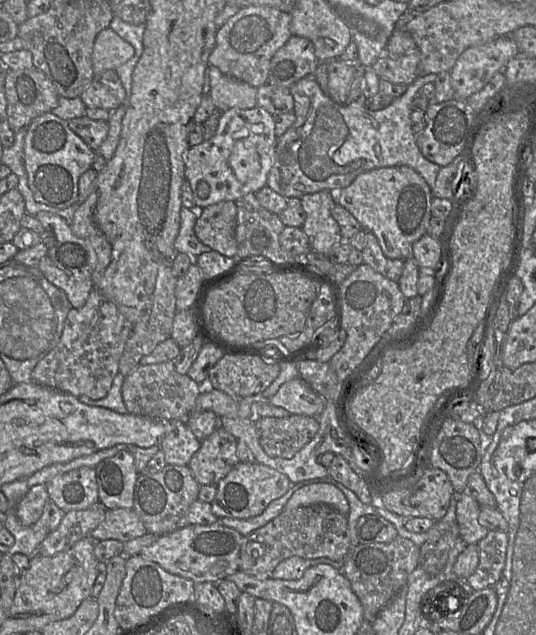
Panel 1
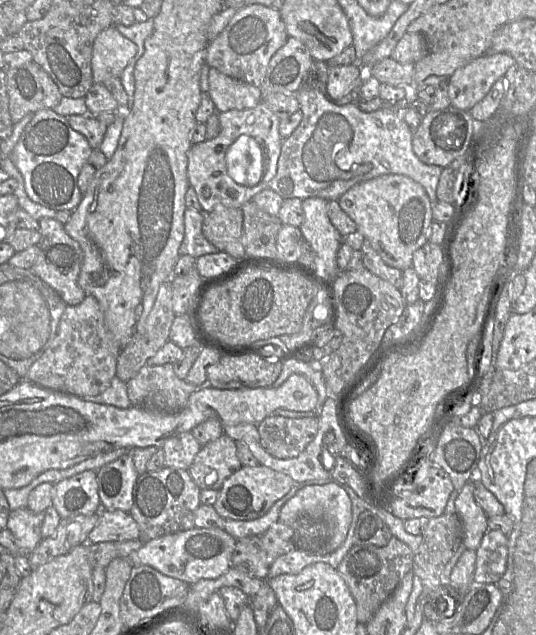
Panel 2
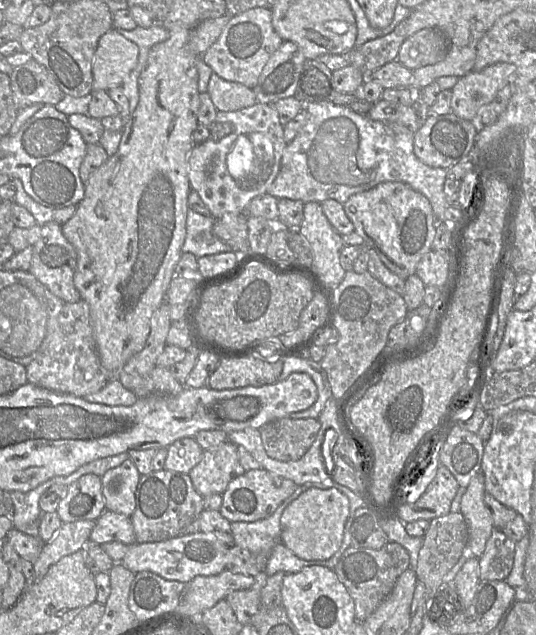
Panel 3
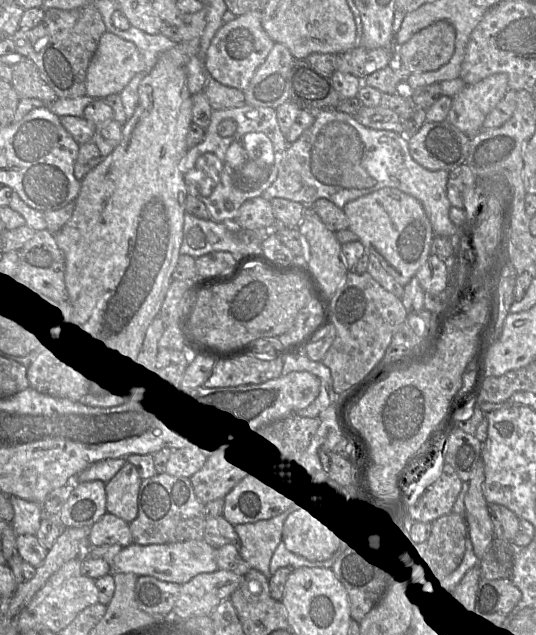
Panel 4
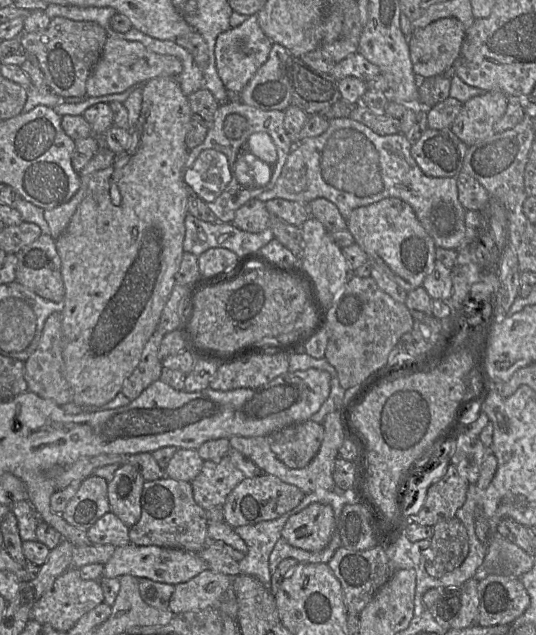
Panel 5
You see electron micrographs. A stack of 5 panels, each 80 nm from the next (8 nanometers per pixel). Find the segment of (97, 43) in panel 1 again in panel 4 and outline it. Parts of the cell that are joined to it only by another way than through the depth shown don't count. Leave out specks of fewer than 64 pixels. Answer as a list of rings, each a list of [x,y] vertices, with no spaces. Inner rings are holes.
[[[105,32],[89,65],[86,76],[86,95],[94,99],[105,99],[111,94],[119,94],[129,81],[145,69],[143,56],[133,42]]]

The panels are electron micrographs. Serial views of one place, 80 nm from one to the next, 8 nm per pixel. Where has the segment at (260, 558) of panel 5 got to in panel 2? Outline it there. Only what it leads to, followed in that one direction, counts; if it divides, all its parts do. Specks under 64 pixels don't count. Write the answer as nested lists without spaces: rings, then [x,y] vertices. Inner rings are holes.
[[[295,482],[295,485],[291,488],[291,490],[284,497],[277,500],[269,511],[260,518],[254,520],[225,519],[225,531],[236,540],[264,533],[272,524],[279,521],[281,508],[297,493],[299,489],[301,489],[301,487],[299,487],[299,483]]]

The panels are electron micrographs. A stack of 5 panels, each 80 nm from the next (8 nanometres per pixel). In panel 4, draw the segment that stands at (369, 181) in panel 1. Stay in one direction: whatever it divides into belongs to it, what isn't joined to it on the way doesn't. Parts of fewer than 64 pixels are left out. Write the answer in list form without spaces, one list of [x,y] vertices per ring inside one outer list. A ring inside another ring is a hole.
[[[384,187],[348,202],[343,210],[349,220],[348,229],[358,236],[366,253],[375,255],[392,277],[402,286],[407,285],[431,254],[431,244],[434,238],[432,225],[420,201],[397,188]]]

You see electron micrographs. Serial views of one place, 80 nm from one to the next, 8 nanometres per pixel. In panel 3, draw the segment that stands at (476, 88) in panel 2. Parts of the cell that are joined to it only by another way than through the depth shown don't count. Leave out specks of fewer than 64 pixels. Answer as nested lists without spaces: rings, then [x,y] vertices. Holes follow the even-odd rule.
[[[499,62],[459,77],[451,89],[452,112],[462,119],[475,120],[478,110],[490,103],[497,92],[511,82],[515,73],[515,65]]]

